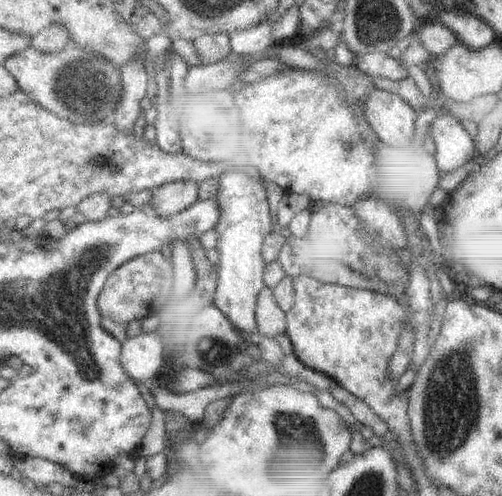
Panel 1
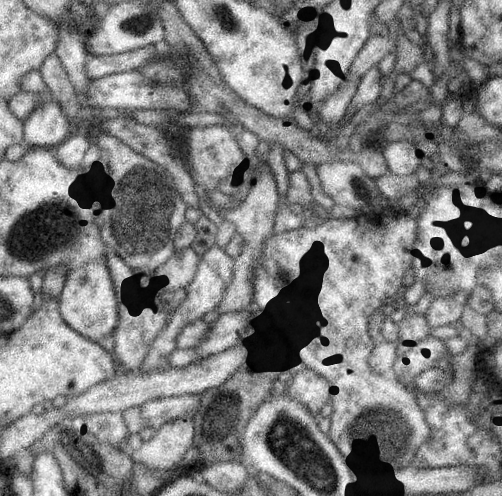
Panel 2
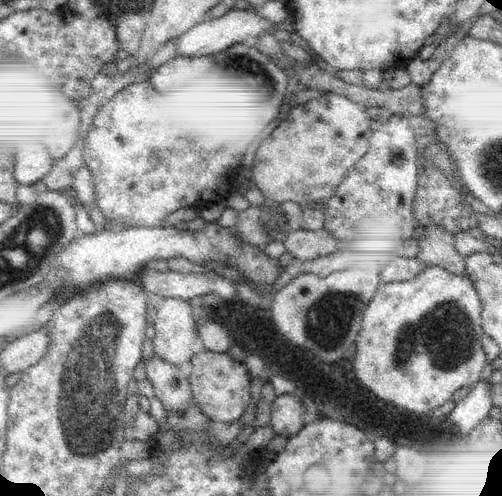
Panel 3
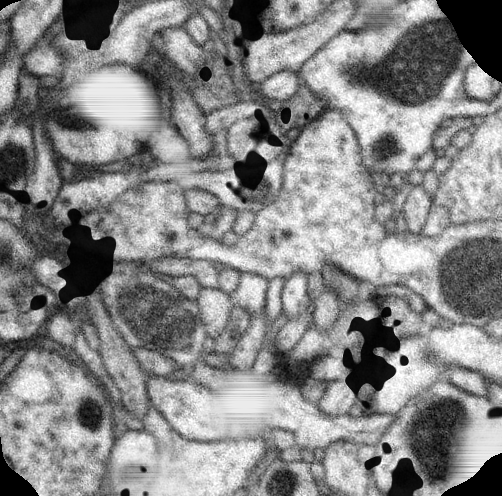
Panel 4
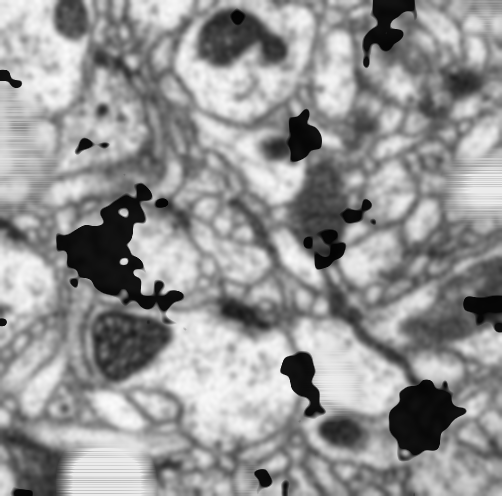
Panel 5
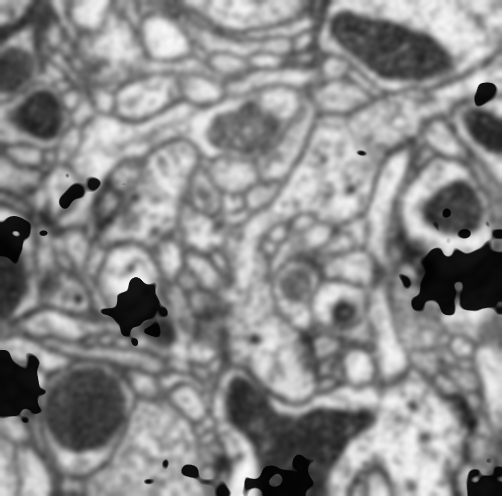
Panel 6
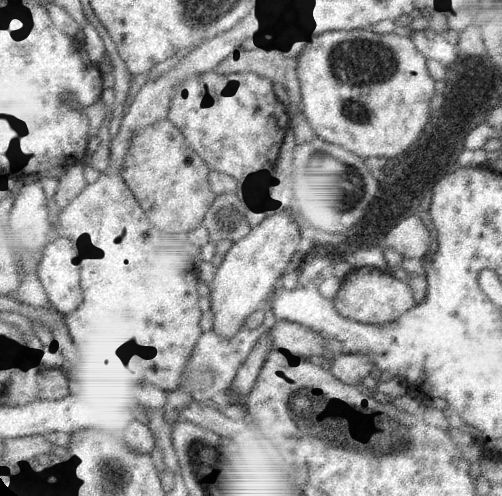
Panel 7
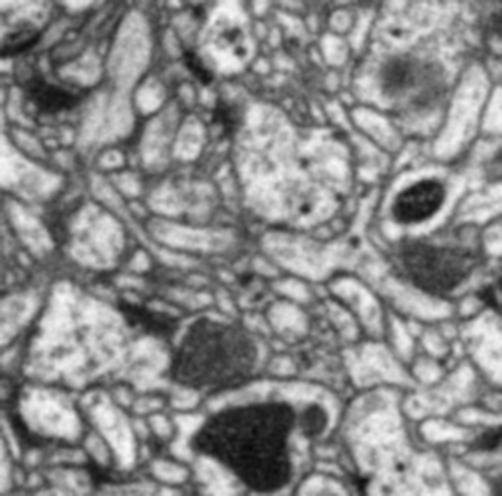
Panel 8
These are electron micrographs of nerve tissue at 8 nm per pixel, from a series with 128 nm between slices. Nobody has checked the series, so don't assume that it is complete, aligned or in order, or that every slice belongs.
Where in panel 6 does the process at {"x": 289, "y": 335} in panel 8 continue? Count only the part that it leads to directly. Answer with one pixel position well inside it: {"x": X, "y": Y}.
{"x": 230, "y": 175}

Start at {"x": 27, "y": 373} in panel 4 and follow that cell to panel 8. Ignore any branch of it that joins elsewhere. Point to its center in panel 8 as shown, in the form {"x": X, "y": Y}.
{"x": 247, "y": 446}

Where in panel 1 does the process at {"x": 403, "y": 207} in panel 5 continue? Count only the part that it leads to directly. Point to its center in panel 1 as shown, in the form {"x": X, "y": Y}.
{"x": 141, "y": 287}

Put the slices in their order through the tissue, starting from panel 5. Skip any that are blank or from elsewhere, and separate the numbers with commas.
5, 3, 7, 1, 6, 4, 2, 8

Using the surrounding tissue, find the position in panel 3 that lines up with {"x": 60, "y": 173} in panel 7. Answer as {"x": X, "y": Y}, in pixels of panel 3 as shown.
{"x": 292, "y": 47}

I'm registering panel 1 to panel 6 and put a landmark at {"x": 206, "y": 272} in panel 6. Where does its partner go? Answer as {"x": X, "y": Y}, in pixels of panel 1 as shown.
{"x": 225, "y": 205}

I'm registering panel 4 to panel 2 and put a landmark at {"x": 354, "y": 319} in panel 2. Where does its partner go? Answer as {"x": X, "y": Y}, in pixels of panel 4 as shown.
{"x": 372, "y": 220}

